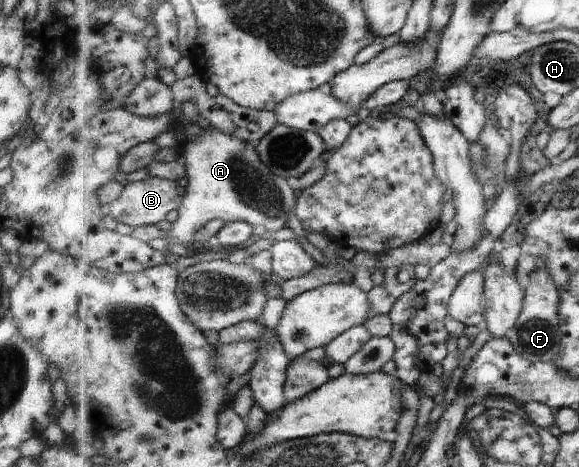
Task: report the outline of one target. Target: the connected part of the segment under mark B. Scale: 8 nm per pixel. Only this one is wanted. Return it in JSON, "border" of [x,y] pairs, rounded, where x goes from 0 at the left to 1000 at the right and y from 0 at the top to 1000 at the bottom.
{"border":[[[256,377],[244,388],[223,392],[212,405],[209,422],[183,445],[185,454],[199,465],[216,493],[228,493],[242,484],[268,484],[269,478],[285,473],[295,452],[311,450],[316,422],[306,413],[302,394],[302,388]]]}

